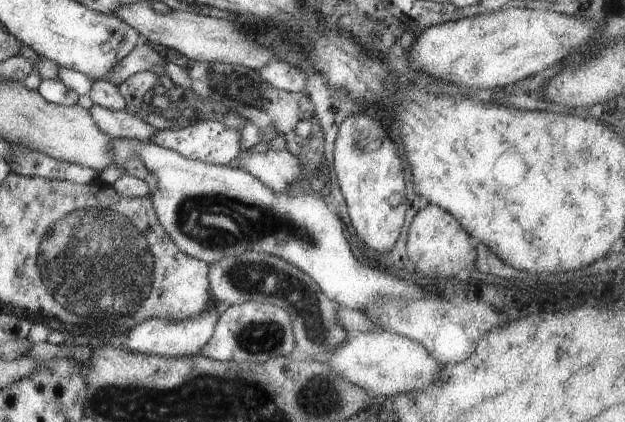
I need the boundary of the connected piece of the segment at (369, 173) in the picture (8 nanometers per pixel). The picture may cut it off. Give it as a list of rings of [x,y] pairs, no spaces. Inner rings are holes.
[[[351,114],[341,122],[333,150],[333,168],[350,223],[357,238],[379,253],[387,252],[395,244],[407,206],[403,164],[395,148],[396,141],[379,122],[361,114]]]

